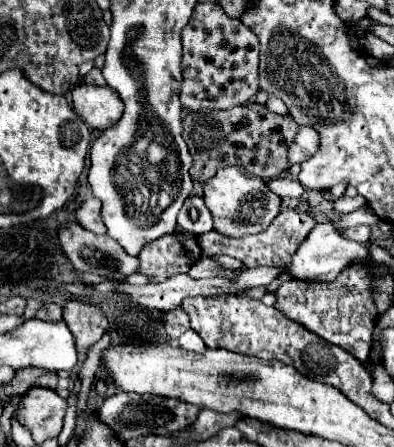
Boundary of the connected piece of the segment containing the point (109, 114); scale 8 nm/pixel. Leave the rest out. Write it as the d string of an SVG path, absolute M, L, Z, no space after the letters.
M81 82L71 92L75 112L99 132L111 128L121 118L121 98L109 86L93 86Z

